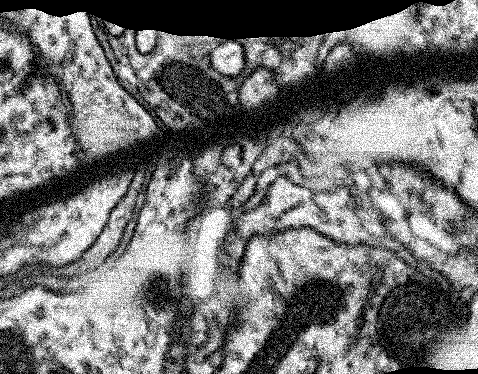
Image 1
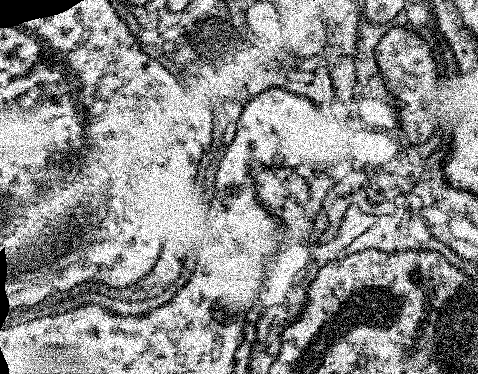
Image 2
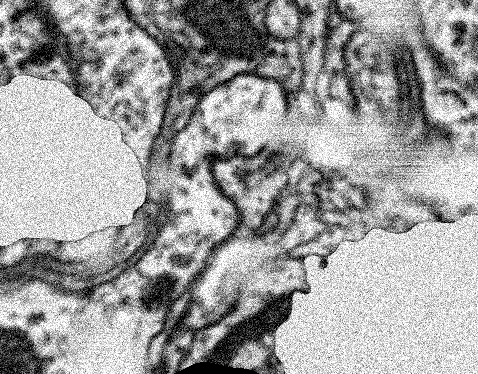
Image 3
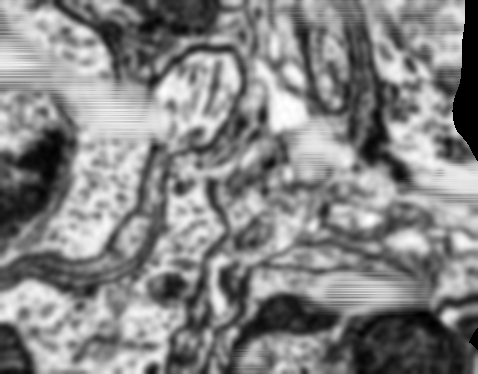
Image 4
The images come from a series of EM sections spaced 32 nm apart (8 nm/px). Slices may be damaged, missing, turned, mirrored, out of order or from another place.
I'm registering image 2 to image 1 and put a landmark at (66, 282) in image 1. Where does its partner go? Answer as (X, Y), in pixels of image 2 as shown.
(122, 306)

